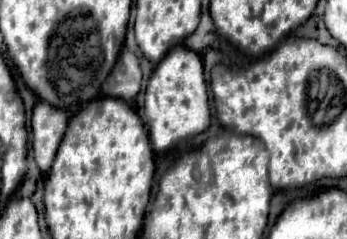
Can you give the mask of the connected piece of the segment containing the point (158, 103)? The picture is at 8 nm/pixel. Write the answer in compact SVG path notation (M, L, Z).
M176 45L170 49L170 53L166 53L148 81L144 111L150 141L156 151L172 149L178 143L202 133L210 125L208 87L202 71L202 59L196 51L188 49L186 45Z

